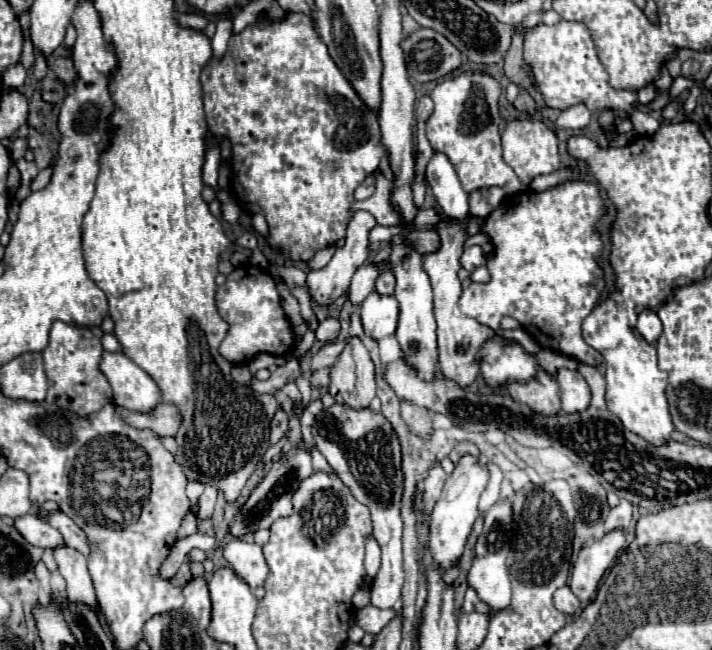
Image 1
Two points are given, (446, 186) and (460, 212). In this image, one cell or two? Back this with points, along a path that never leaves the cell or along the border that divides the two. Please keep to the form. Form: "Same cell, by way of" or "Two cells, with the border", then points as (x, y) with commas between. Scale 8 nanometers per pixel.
Same cell, by way of (459, 199)

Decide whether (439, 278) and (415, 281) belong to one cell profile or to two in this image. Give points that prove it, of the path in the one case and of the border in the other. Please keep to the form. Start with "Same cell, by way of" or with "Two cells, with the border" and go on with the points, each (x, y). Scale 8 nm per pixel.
Two cells, with the border (423, 257), (423, 269), (430, 279), (433, 290), (435, 305), (433, 311), (435, 312), (435, 320), (437, 322), (439, 359)

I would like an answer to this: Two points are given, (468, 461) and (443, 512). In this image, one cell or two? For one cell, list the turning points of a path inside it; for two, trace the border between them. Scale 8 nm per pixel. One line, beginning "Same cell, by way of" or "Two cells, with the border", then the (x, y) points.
Same cell, by way of (461, 501)

